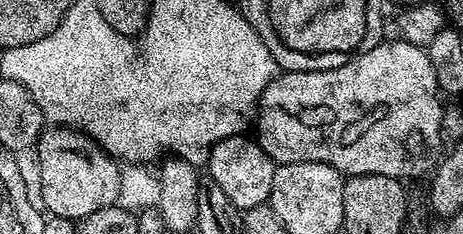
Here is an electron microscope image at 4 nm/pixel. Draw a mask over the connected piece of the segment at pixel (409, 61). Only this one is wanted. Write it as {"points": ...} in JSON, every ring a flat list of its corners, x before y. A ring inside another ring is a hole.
{"points":[[382,41,374,49,357,55,341,67,277,74,264,90,258,104,258,142,277,165,324,162,340,171,344,177,385,175,391,179,409,181,415,175,427,176,437,162,436,150,442,144,445,108,446,103,434,77,427,50,403,41]]}

